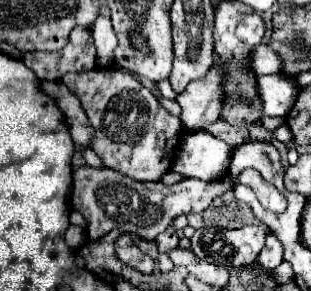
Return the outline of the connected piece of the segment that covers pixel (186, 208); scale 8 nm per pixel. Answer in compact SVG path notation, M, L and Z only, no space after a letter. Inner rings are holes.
M80 166L72 172L72 204L76 204L74 208L84 216L86 220L86 232L88 232L88 238L90 242L96 242L100 240L102 236L106 236L110 230L114 228L120 228L124 232L130 232L130 234L138 234L146 240L154 240L160 232L164 232L172 220L180 214L190 214L190 212L204 212L210 202L224 194L226 190L232 188L232 180L228 176L224 176L222 180L216 180L216 182L202 182L202 180L196 180L196 178L186 178L178 184L164 184L164 182L138 182L122 172L116 172L112 168L92 168L92 166Z

